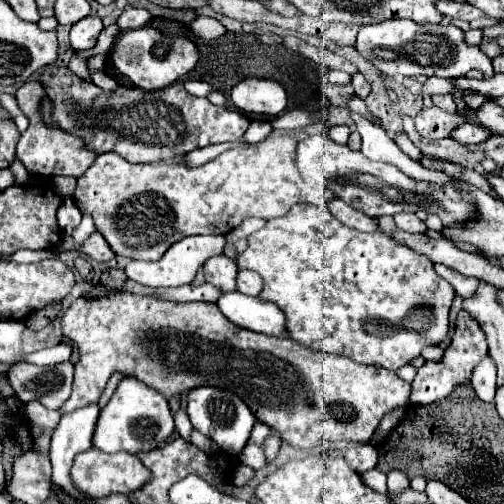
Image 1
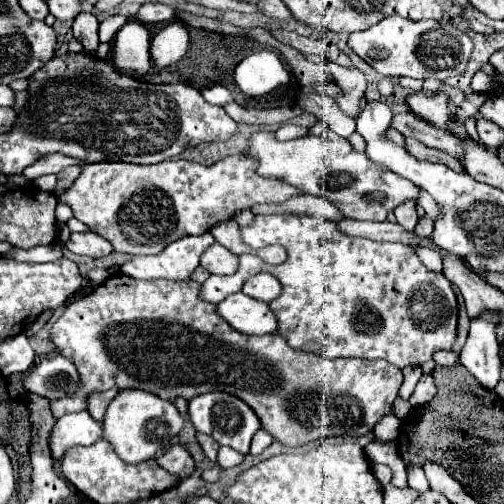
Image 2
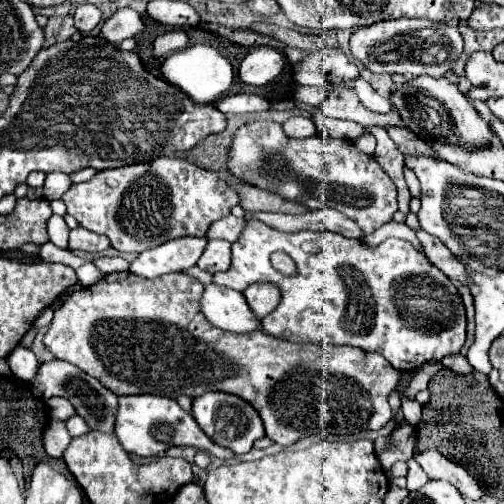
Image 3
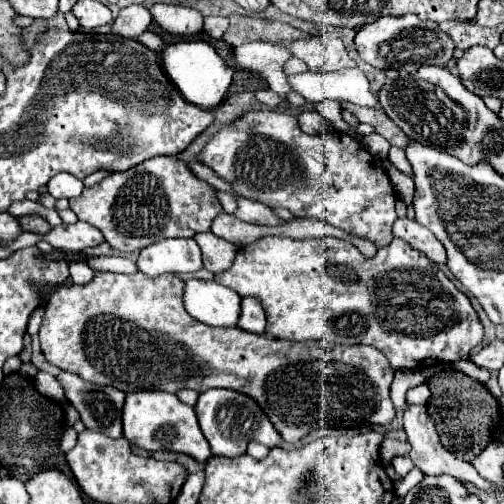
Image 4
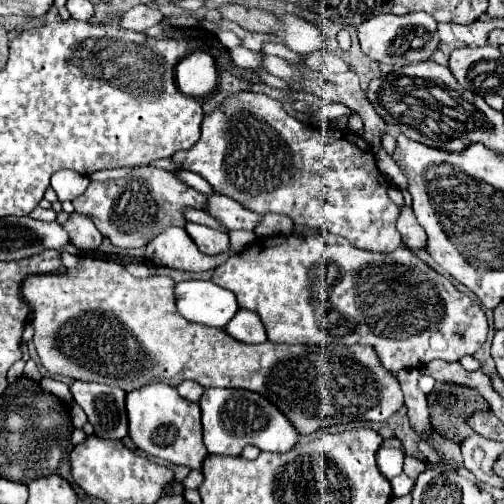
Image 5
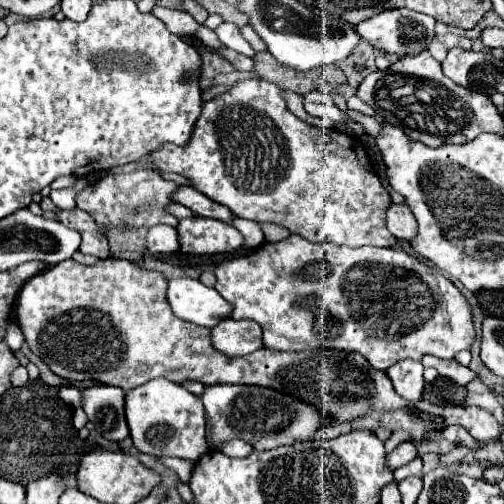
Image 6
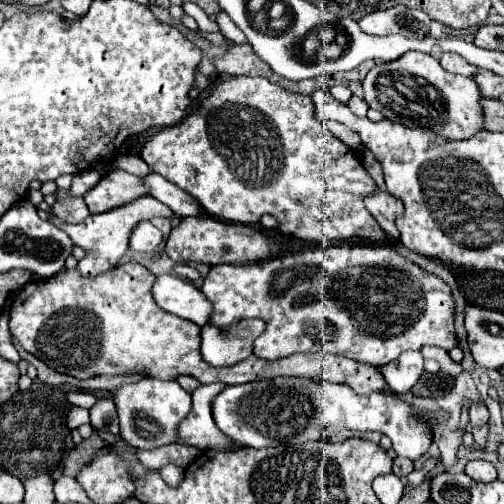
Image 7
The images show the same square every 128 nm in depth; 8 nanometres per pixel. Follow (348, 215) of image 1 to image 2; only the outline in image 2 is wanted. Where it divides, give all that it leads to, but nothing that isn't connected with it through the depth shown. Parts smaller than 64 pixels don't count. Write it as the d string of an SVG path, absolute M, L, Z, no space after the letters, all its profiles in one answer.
M294 196L292 200L276 206L256 206L252 208L254 214L284 214L284 212L296 212L296 214L308 214L308 216L322 216L330 220L344 220L344 214L338 212L338 208L320 196Z

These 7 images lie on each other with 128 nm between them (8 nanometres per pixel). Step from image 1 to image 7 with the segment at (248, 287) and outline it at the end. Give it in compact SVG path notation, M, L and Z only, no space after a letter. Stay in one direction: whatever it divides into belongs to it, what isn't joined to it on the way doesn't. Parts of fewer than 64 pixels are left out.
M238 320L232 328L206 324L202 328L202 356L212 366L232 366L252 354L254 340L264 328L262 320Z

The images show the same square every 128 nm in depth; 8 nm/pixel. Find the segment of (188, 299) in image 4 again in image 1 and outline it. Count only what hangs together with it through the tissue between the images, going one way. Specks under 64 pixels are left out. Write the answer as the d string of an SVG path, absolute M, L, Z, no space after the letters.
M228 292L222 294L216 304L224 316L240 328L270 336L280 336L286 332L284 312L280 312L280 308L272 302L244 296L240 292Z

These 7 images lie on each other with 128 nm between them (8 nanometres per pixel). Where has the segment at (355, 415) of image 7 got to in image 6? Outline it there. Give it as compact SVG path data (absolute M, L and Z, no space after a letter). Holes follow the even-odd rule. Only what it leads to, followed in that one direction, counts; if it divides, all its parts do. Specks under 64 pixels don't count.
M206 386L200 396L204 402L206 418L210 422L210 442L222 446L230 440L244 440L256 450L272 450L292 442L304 442L314 436L314 432L328 422L324 414L316 414L310 404L296 402L296 398L282 392L260 388L260 386ZM402 442L398 448L396 448L396 458L388 458L388 468L394 472L396 468L408 464L410 460L416 458L416 446L412 442Z

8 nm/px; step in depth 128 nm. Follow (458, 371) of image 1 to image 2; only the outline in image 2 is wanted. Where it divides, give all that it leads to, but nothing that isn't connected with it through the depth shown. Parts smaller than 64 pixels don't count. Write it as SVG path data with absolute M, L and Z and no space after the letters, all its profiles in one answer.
M422 374L418 386L414 388L414 392L410 396L410 404L422 406L422 404L428 404L434 396L436 396L436 384L434 384L432 374Z

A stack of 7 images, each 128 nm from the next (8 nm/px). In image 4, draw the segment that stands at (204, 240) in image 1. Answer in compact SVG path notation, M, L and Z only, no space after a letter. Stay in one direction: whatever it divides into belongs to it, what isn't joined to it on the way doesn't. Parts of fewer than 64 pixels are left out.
M168 238L140 250L136 266L146 276L198 272L202 268L202 256L194 238Z

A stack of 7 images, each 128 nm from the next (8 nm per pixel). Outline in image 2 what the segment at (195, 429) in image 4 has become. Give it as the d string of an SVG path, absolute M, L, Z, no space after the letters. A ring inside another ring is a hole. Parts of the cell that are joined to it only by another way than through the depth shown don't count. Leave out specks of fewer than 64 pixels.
M120 390L110 402L106 416L102 420L102 436L112 444L116 454L130 464L138 464L154 458L164 450L172 436L176 436L184 426L182 416L176 406L144 390ZM222 446L220 452L218 452L218 464L220 464L222 468L238 466L242 460L244 460L244 454L240 454L240 452L232 450L232 448L224 448L224 446Z

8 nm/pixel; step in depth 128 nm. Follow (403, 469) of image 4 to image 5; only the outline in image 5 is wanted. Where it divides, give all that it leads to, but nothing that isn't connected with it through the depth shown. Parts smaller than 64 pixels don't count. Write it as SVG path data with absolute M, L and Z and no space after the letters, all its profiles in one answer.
M406 456L406 460L404 460L404 474L408 474L410 478L416 478L420 472L424 472L424 468L426 468L426 464L420 458Z

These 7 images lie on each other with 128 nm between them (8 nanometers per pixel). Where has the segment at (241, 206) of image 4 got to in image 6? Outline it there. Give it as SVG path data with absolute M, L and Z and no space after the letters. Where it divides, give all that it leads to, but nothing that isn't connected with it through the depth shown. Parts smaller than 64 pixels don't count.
M180 186L176 190L176 194L174 194L174 202L180 202L180 204L188 206L198 216L216 218L216 220L222 220L222 222L232 222L236 218L230 208L226 208L224 204L218 204L218 202L210 200L208 196L204 196L202 192L198 192L192 186Z

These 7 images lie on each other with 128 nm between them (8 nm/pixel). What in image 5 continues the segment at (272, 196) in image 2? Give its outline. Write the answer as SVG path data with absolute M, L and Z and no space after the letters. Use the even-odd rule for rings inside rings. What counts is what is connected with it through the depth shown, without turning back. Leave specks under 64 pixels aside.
M144 166L134 172L134 178L120 178L120 180L108 180L108 182L90 182L88 190L72 200L74 212L80 212L88 216L96 228L106 236L114 246L118 248L140 248L146 246L156 234L160 234L168 226L184 228L184 208L206 208L206 196L196 192L194 188L186 186L174 172L156 168L156 166ZM132 180L144 184L146 192L138 192L134 196L132 192Z

